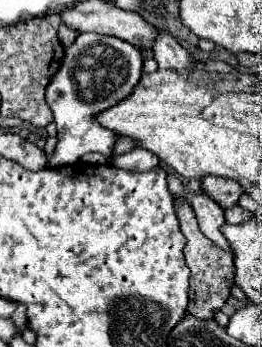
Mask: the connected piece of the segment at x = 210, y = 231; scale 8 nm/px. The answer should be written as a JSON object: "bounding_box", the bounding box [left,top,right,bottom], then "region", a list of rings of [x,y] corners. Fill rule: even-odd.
{"bounding_box":[187,192,233,254],"region":[[[187,192],[187,198],[197,214],[197,220],[199,220],[199,228],[201,232],[211,240],[215,242],[219,248],[225,248],[227,252],[233,254],[231,246],[227,244],[227,240],[223,238],[221,234],[221,226],[225,224],[225,218],[223,218],[223,208],[219,208],[209,196],[197,192],[197,194],[191,194]]]}

